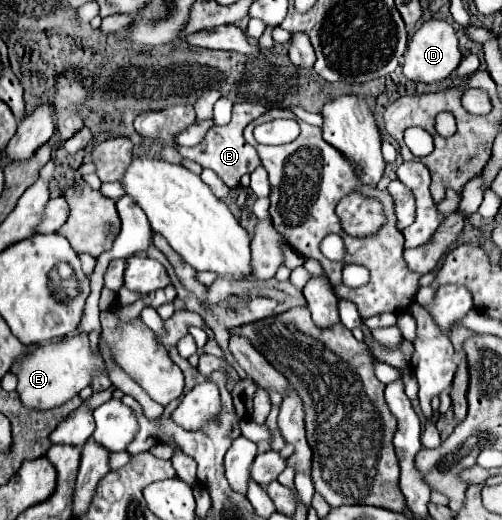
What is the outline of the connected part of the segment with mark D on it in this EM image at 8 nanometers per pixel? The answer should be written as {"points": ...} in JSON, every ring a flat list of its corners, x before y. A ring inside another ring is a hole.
{"points":[[428,19,422,23,422,27,410,37,408,41,408,51,404,53,404,75,412,81,422,81,422,83,436,83,446,79,460,63,462,55,458,51,458,37,456,31,450,23,444,19]]}

